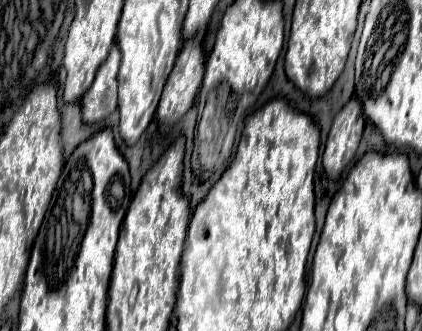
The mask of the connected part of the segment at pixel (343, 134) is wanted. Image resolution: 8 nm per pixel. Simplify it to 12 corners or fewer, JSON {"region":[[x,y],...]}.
{"region":[[351,98],[335,116],[323,152],[331,180],[361,142],[365,116]]}

